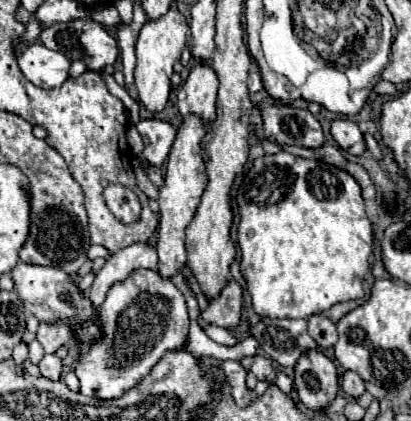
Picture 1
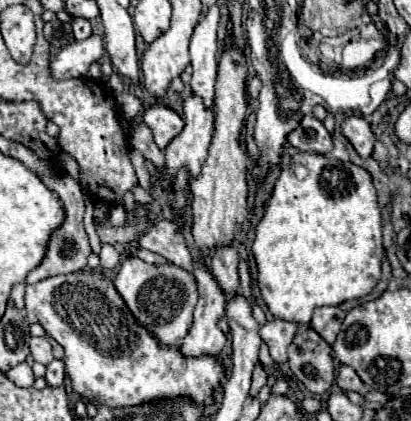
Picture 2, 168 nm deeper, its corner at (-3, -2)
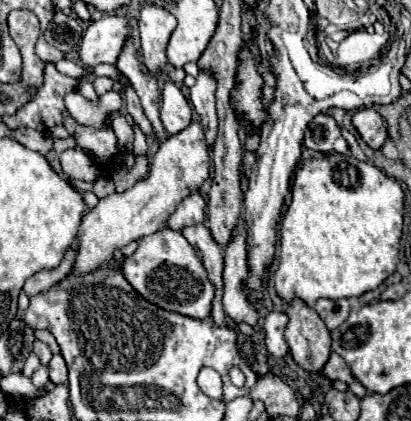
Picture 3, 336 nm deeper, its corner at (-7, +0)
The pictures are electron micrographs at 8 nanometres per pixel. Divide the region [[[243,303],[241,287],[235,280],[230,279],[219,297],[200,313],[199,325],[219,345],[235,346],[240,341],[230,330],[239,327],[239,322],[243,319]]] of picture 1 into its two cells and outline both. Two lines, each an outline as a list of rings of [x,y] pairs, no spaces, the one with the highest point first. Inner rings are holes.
[[[230,279],[228,285],[209,307],[200,313],[200,318],[208,326],[218,326],[225,330],[239,327],[242,318],[242,289],[235,280]]]
[[[199,318],[198,322],[205,333],[207,333],[207,335],[211,337],[213,341],[219,343],[219,345],[235,346],[240,343],[237,337],[230,333],[230,330],[225,330],[218,326],[208,326],[206,323],[203,322],[202,318]]]

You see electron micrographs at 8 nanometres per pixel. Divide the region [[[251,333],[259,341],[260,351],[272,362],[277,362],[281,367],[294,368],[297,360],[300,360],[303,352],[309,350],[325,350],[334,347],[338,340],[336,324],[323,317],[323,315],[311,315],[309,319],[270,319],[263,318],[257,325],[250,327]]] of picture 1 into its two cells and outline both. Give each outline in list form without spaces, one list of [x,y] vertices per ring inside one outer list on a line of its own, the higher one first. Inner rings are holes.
[[[320,314],[311,315],[306,321],[309,336],[317,342],[317,346],[320,350],[323,351],[329,347],[334,347],[338,340],[336,324]]]
[[[263,318],[257,325],[250,327],[251,333],[259,341],[260,351],[272,362],[277,362],[281,367],[294,368],[303,352],[318,350],[317,342],[309,336],[308,325],[305,319],[270,319]]]

